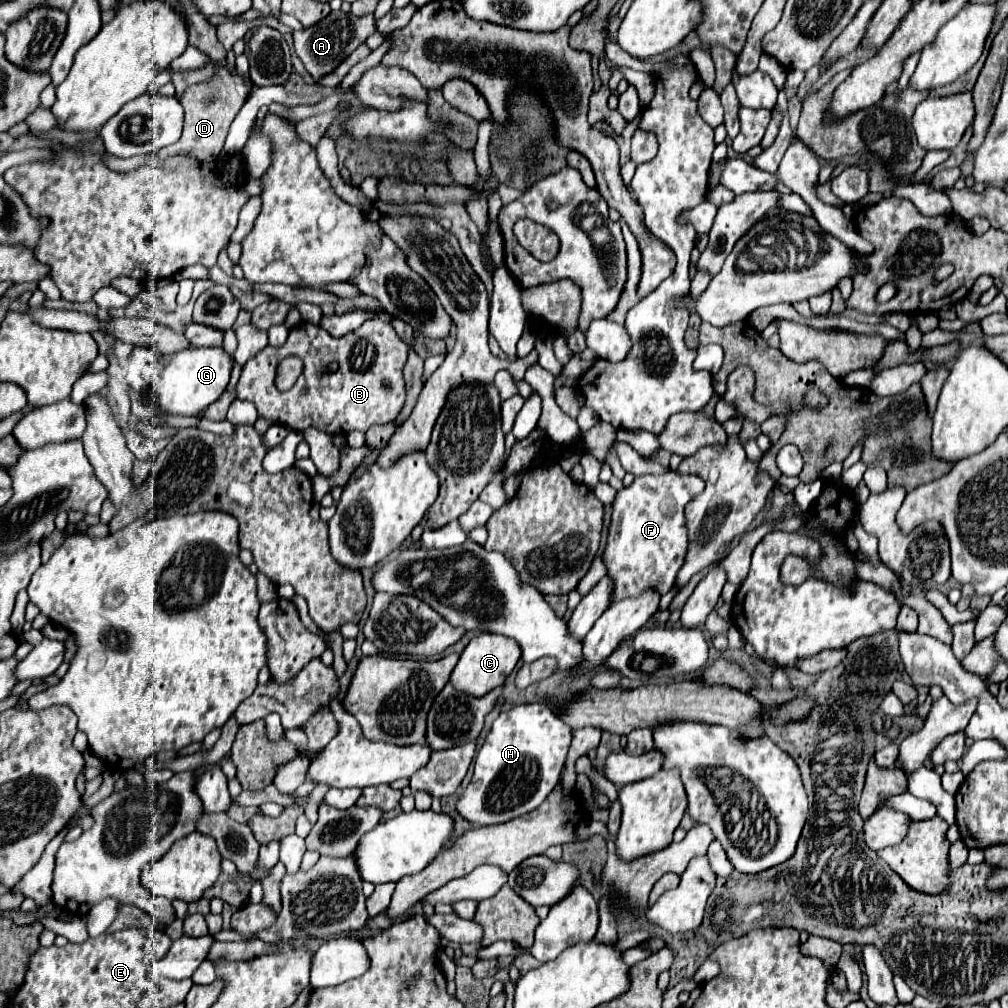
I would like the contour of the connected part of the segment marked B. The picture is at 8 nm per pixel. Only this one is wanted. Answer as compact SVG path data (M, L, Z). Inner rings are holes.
M367 320L357 330L353 330L347 336L341 336L341 338L329 336L321 326L301 322L289 330L289 338L281 348L267 346L261 352L257 352L243 366L243 372L241 372L241 378L237 384L237 392L239 392L241 400L249 400L257 406L259 416L269 418L269 420L283 424L297 432L303 432L311 426L317 430L323 430L327 434L347 434L351 430L367 432L373 424L389 424L399 416L399 412L405 404L403 366L407 362L407 356L409 356L409 346L397 336L393 326L389 326L383 320ZM287 356L299 356L305 366L303 366L303 374L295 382L295 386L287 392L279 392L275 388L273 380L275 380L277 364ZM331 362L335 362L339 366L339 370L333 374L325 374L325 366Z

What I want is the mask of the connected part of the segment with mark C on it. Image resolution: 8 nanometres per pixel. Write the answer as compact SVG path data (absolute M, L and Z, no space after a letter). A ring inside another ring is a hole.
M481 632L463 650L463 654L451 674L451 684L457 690L463 690L471 696L483 696L483 694L491 692L493 688L503 686L503 682L513 672L513 668L517 666L519 660L521 660L521 648L515 640L493 634L493 632Z

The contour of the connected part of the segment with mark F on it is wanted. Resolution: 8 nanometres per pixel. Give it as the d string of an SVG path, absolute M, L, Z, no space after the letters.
M677 472L643 474L637 476L631 486L617 492L609 540L603 554L609 578L615 582L613 600L639 596L649 586L655 586L661 594L667 594L673 588L689 544L683 510L699 492L703 492L703 480L699 476L685 476Z

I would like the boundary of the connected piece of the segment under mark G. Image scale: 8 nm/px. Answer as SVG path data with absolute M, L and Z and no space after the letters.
M223 346L187 348L175 354L167 354L163 356L163 378L155 382L153 392L147 396L147 400L155 400L155 406L161 412L195 416L225 392L231 378L231 370L233 358L223 350Z

